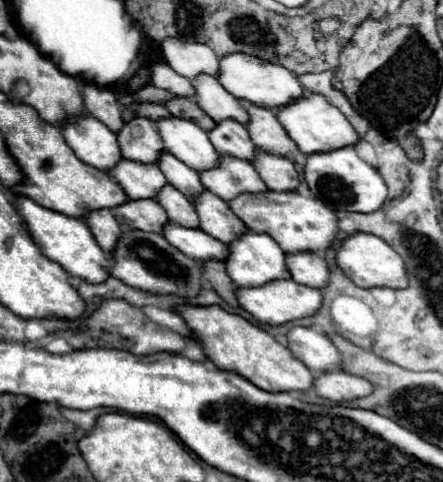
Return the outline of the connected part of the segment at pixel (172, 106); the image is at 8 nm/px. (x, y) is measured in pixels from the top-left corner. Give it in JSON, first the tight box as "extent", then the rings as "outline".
{"extent":[168,96,216,130],"outline":[[[174,96],[168,104],[168,110],[176,116],[176,118],[184,118],[184,120],[192,120],[194,124],[198,124],[202,130],[212,130],[216,126],[216,122],[192,100],[192,98],[178,98]]]}

